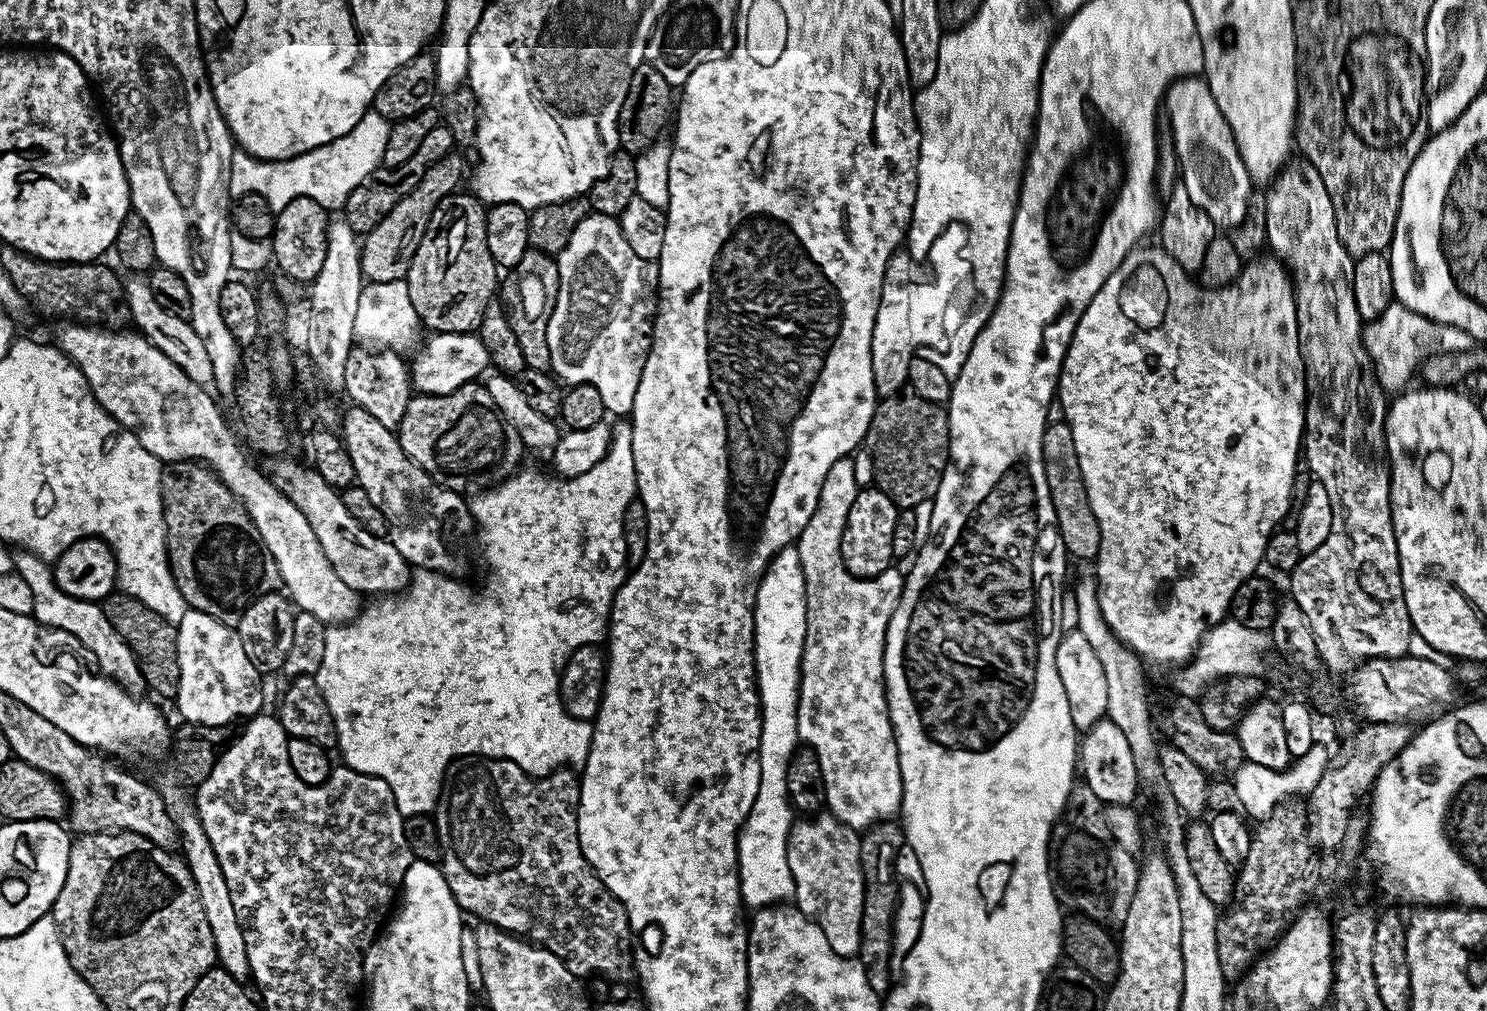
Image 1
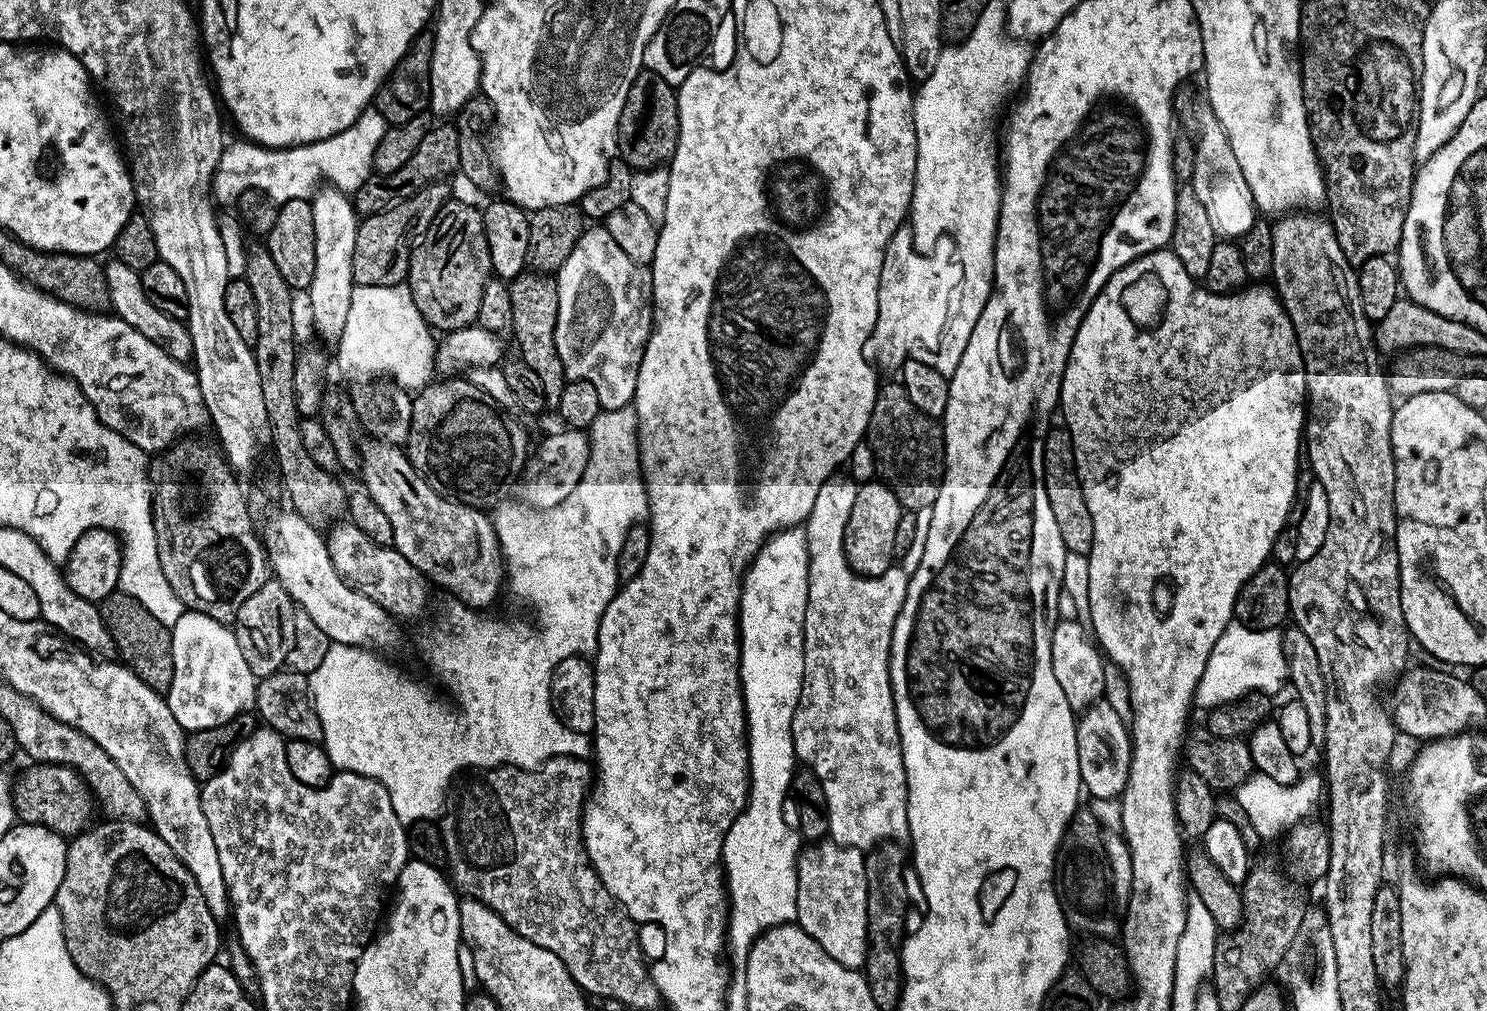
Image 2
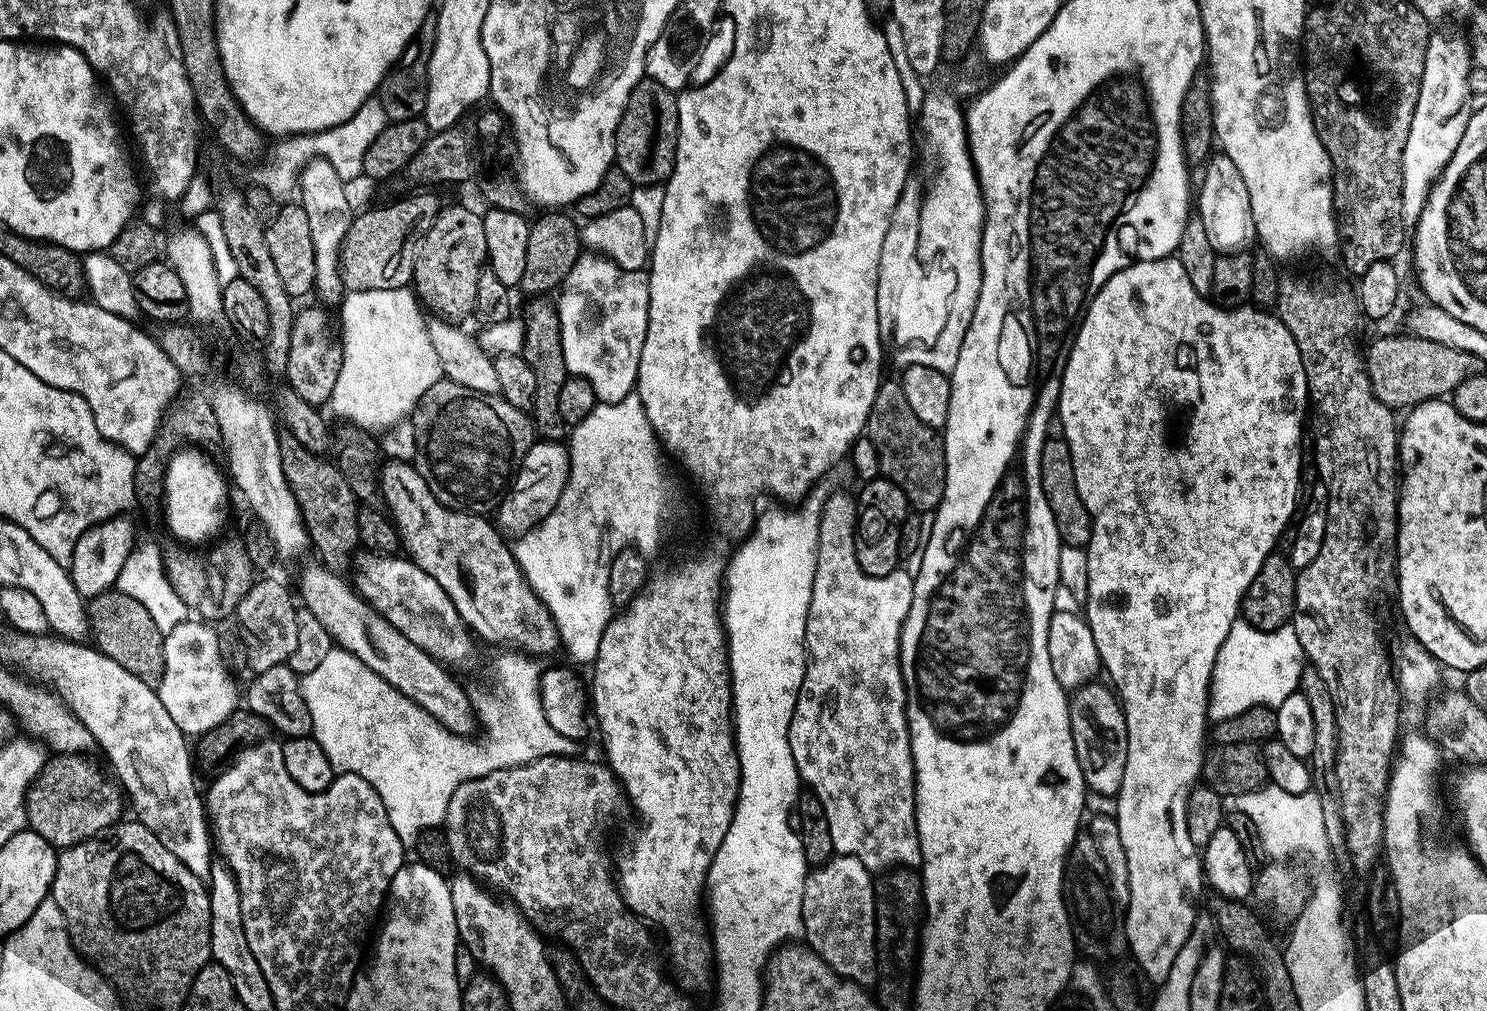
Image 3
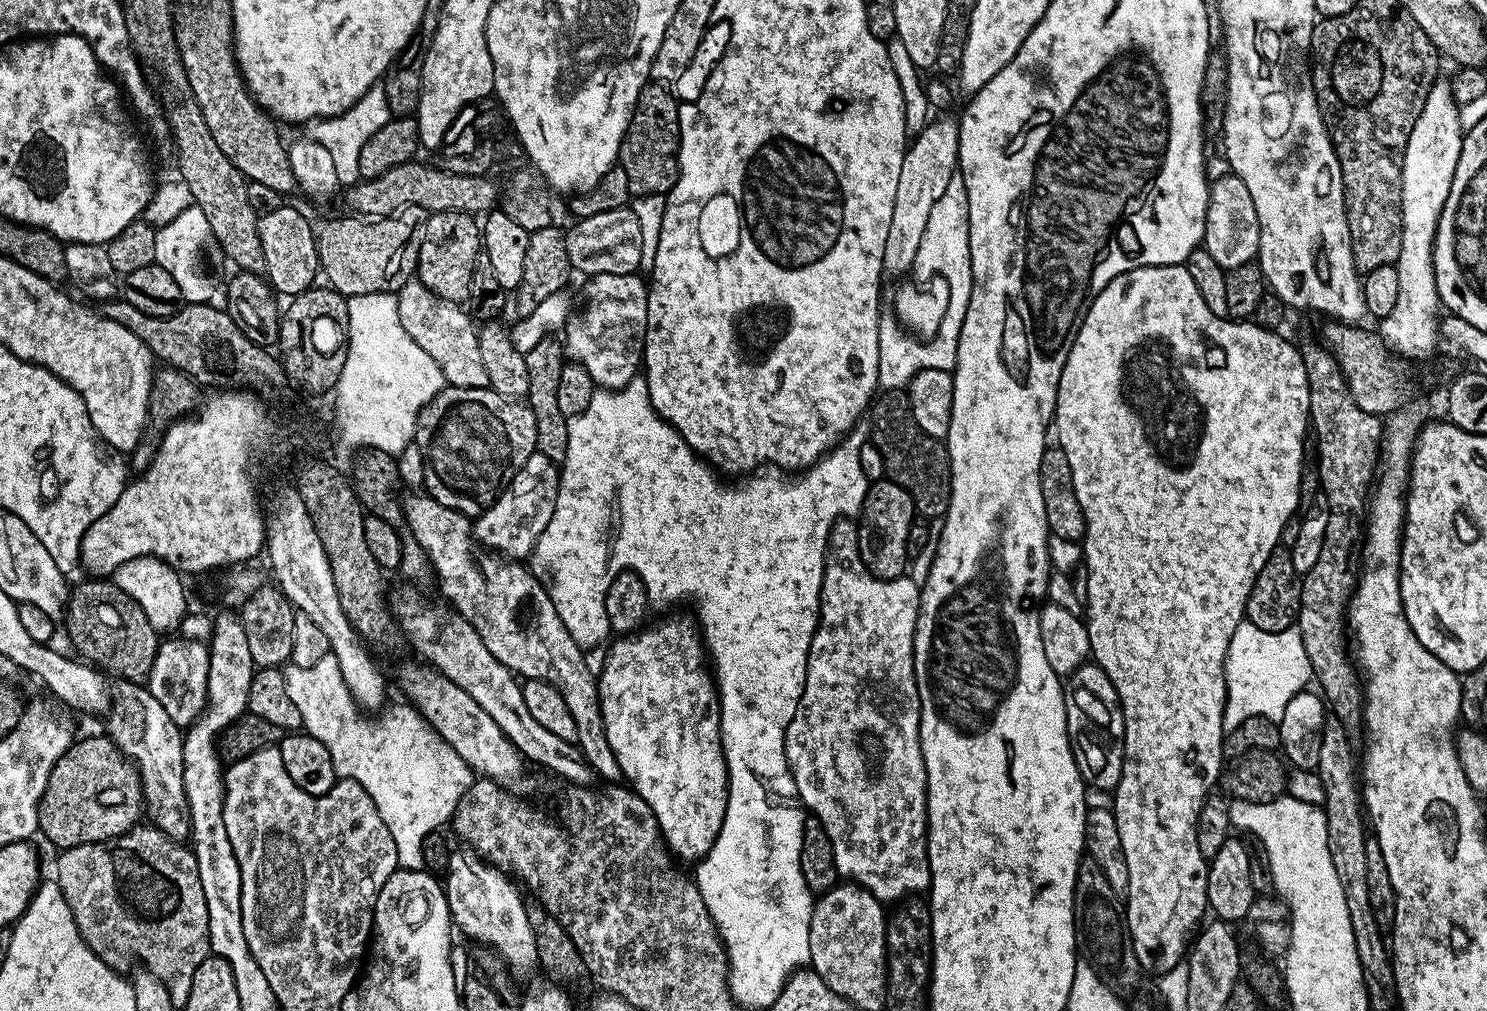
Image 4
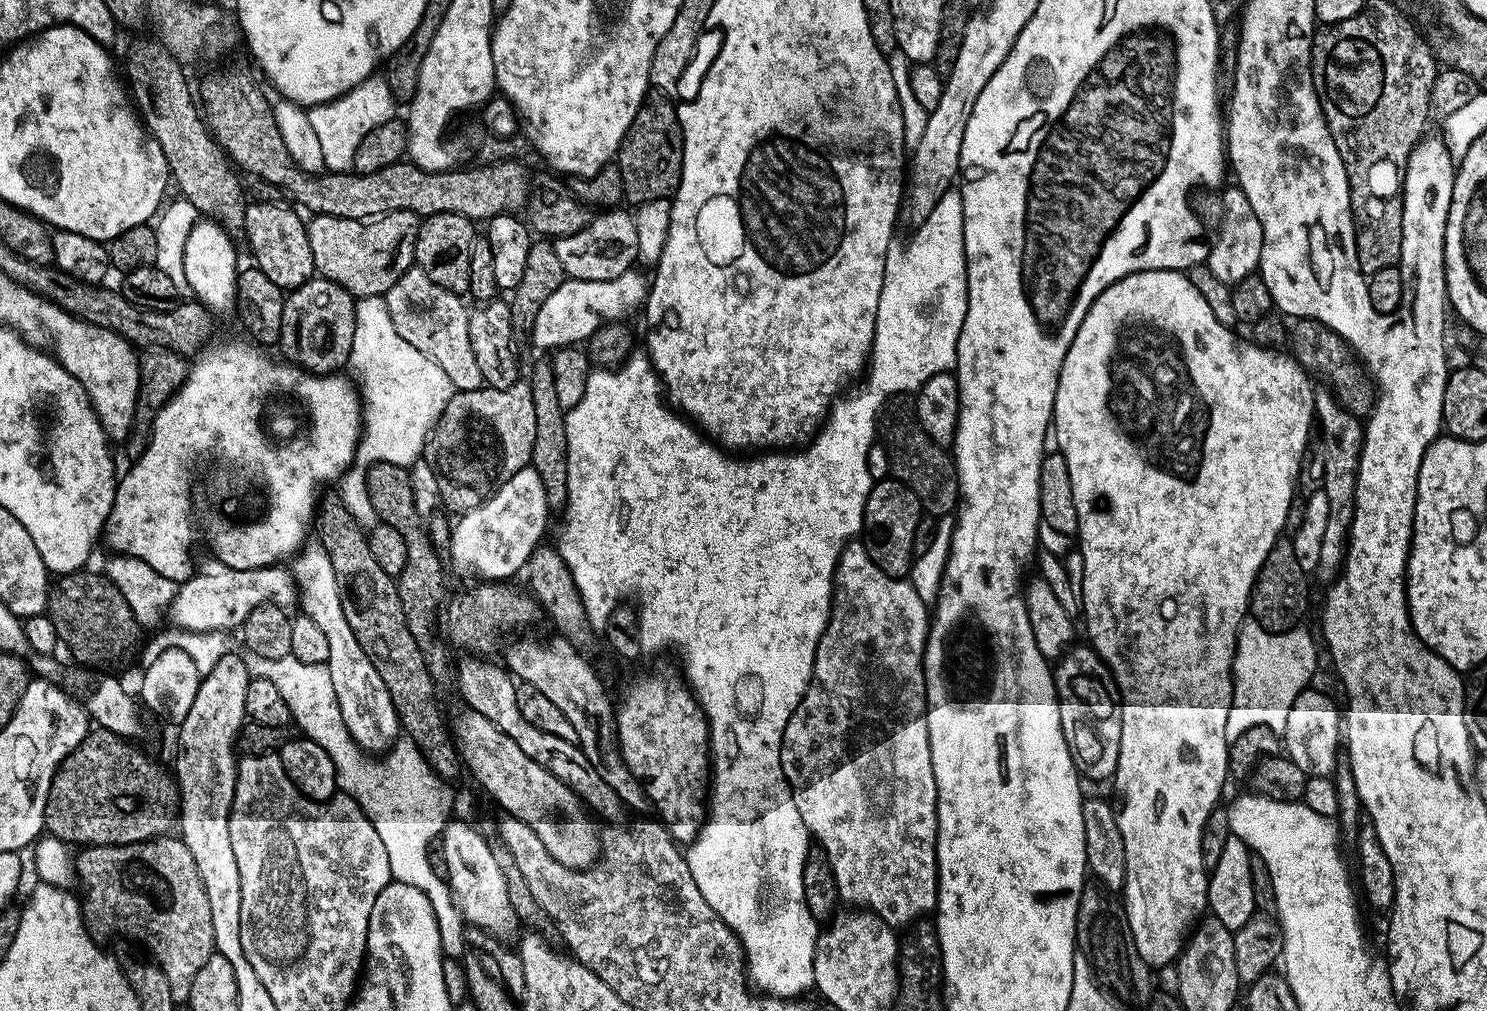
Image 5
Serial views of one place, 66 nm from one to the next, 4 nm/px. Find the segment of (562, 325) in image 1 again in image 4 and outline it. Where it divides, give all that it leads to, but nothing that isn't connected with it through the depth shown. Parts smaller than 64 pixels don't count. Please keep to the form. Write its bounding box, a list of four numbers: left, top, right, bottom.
[566,274,649,390]

